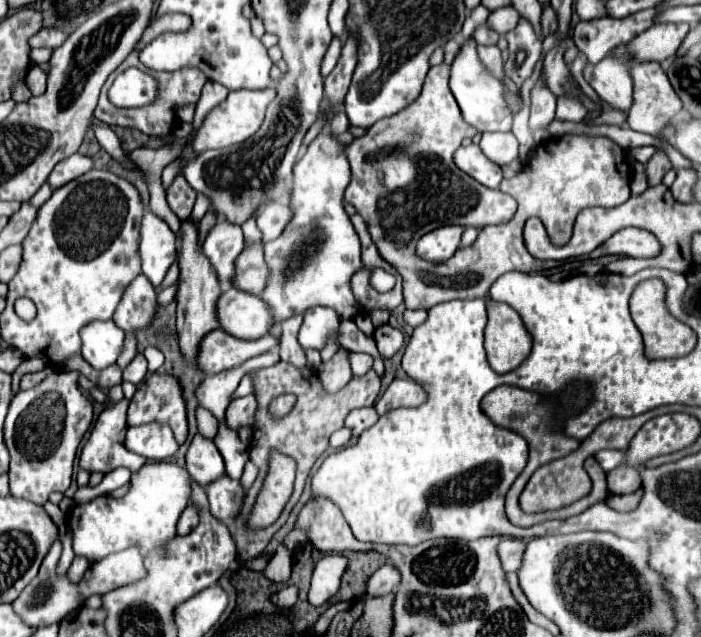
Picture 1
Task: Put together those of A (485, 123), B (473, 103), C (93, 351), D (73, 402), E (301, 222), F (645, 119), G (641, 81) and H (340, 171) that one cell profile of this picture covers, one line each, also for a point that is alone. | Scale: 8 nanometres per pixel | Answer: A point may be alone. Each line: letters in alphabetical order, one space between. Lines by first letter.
A B
C
D
E H
F G

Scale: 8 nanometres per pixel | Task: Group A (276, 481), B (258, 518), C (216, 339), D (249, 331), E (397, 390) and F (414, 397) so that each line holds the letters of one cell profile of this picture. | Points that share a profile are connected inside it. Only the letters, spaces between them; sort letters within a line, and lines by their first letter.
A B
C
D
E F

